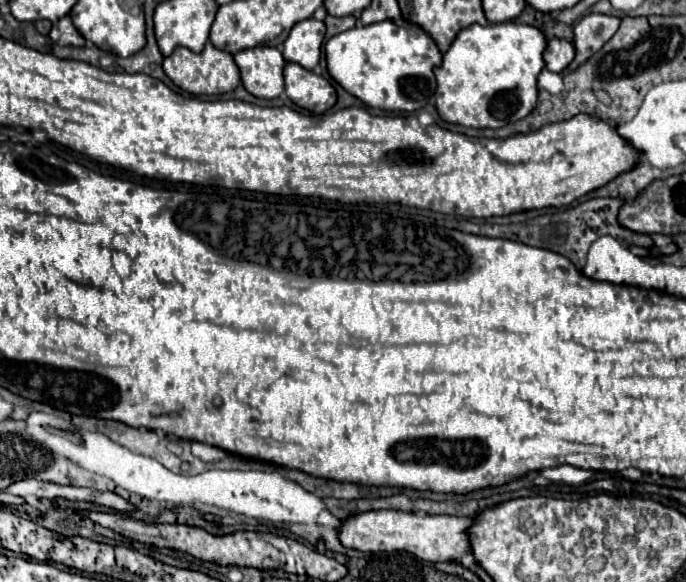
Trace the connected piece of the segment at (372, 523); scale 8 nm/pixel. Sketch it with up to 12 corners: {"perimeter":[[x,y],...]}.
{"perimeter":[[370,510],[338,536],[362,552],[428,562],[472,554],[472,518]]}

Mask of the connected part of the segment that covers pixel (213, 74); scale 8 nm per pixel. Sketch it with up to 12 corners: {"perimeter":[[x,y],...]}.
{"perimeter":[[212,42],[164,58],[168,78],[190,94],[224,94],[240,84],[234,56]]}

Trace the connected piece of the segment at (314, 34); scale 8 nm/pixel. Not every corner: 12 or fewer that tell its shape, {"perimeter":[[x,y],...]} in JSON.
{"perimeter":[[324,22],[294,24],[284,58],[312,70],[320,62]]}

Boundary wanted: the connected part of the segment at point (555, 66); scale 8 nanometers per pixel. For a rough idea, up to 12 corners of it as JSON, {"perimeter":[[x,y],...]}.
{"perimeter":[[552,38],[544,52],[546,68],[562,72],[576,50],[572,42]]}

